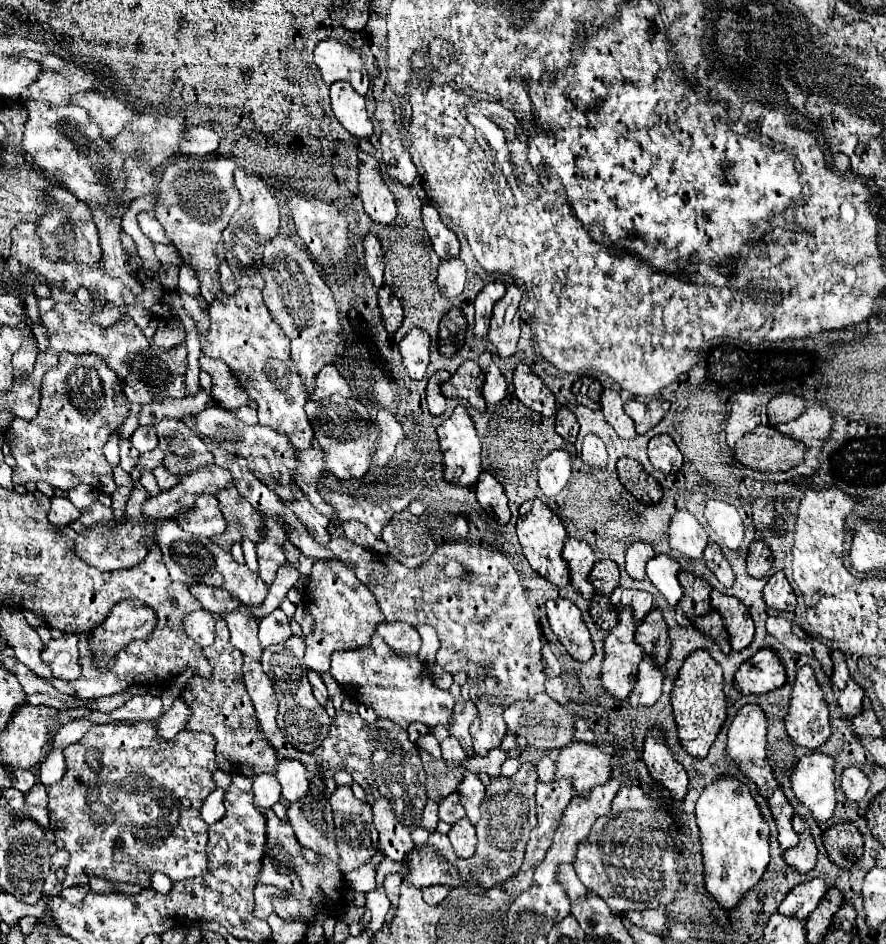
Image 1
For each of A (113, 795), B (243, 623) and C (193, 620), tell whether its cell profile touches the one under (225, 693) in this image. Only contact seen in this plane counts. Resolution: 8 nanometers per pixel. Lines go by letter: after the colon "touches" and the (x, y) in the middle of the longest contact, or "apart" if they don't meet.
A: touches (213, 737)
B: touches (229, 635)
C: touches (214, 634)

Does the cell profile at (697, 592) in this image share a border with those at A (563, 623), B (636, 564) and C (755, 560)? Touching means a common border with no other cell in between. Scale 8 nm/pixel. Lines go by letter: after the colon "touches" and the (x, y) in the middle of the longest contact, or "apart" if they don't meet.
A: apart
B: apart
C: apart

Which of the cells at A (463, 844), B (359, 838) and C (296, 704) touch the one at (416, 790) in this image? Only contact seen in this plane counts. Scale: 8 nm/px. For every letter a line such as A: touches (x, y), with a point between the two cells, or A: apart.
A: apart
B: touches (377, 838)
C: touches (317, 746)

